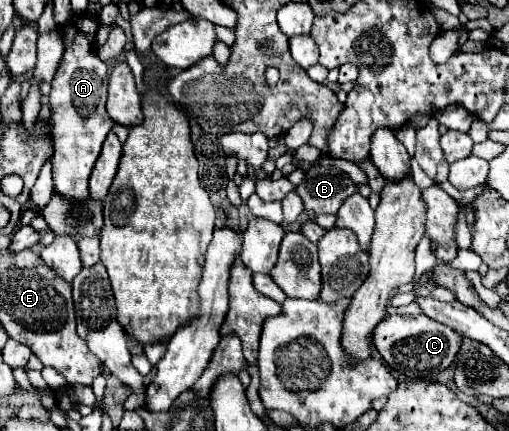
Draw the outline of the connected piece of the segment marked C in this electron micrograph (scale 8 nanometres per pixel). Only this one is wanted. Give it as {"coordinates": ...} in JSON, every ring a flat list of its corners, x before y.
{"coordinates":[[387,315,375,327,373,343,385,363,397,373,415,379,433,379,453,363,461,347,461,335,427,315]]}

